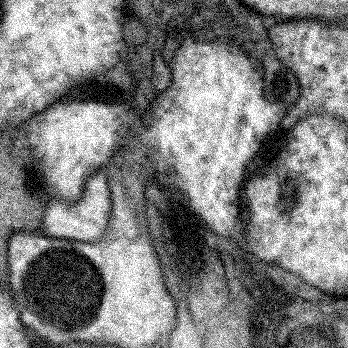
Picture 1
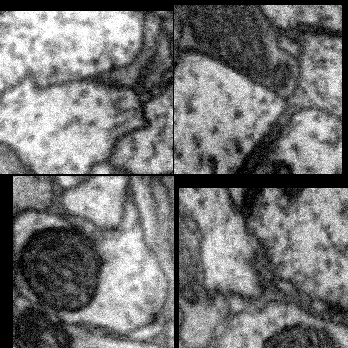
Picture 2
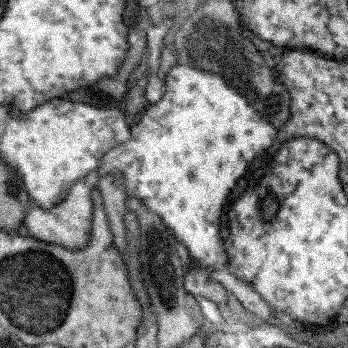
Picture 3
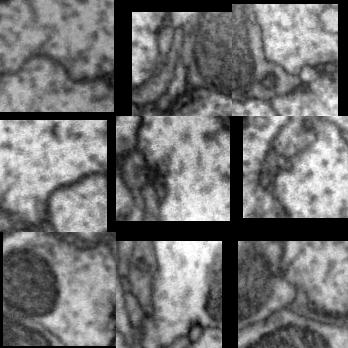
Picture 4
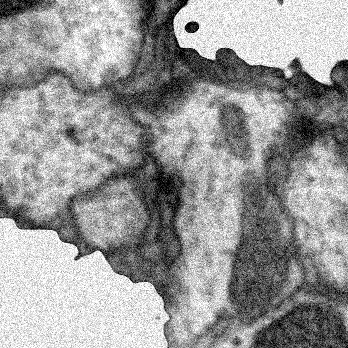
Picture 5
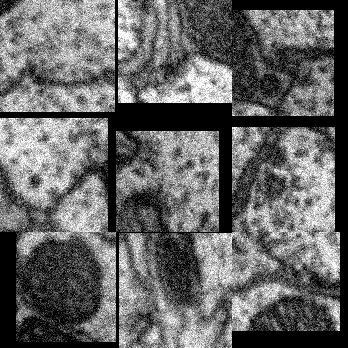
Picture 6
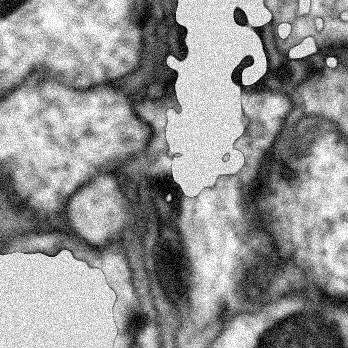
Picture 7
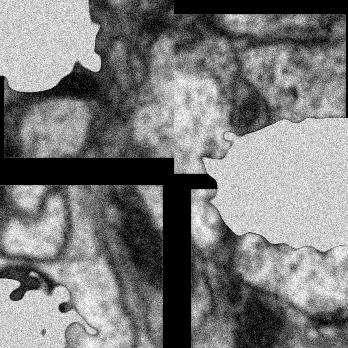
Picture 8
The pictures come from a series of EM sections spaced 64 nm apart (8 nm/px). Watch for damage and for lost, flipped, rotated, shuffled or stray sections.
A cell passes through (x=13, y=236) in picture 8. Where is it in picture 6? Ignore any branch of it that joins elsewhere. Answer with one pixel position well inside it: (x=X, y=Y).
(x=84, y=214)

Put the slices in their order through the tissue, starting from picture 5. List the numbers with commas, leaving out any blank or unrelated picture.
5, 4, 7, 6, 2, 3, 1, 8

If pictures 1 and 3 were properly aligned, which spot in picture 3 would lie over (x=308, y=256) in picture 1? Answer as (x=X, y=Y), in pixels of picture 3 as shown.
(x=281, y=282)

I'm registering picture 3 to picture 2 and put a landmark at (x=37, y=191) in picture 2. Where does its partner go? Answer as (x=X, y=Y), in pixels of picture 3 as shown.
(x=8, y=215)

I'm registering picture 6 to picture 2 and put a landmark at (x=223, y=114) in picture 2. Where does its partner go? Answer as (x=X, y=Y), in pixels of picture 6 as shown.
(x=211, y=137)

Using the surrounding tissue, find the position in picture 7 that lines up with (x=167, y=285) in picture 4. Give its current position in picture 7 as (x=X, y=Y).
(x=194, y=275)

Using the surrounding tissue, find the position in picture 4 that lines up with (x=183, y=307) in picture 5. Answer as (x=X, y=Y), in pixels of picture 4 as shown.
(x=154, y=316)

